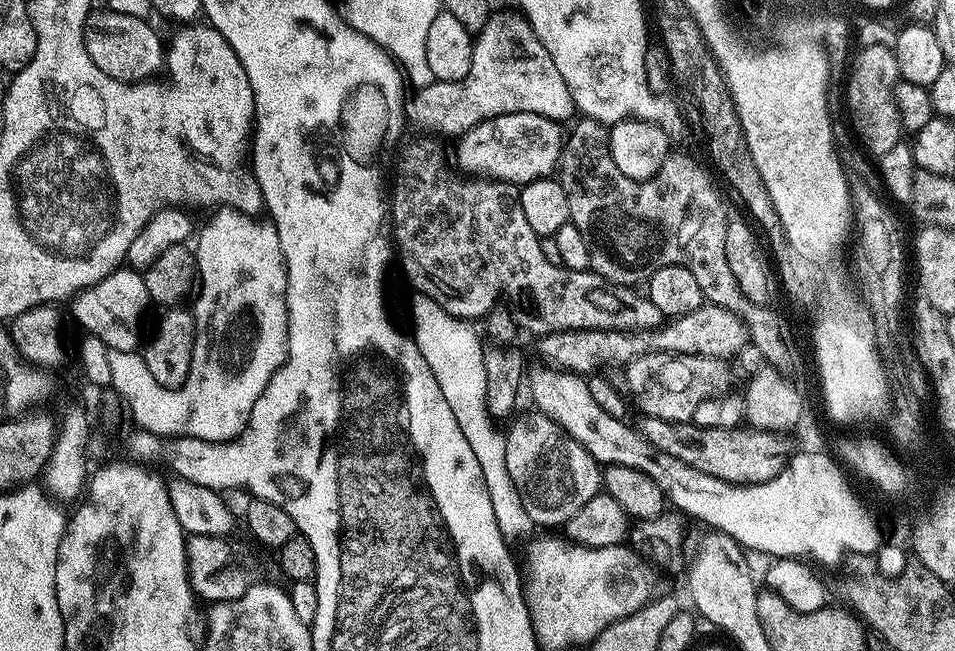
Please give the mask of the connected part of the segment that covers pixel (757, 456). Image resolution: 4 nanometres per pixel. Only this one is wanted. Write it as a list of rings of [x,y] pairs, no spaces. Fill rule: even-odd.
[[[644,416],[641,421],[638,424],[640,435],[659,452],[670,454],[694,470],[702,470],[706,475],[728,484],[764,484],[782,471],[789,455],[787,446],[780,441],[783,439],[777,433],[762,432],[751,426],[702,428],[693,422],[675,424],[653,416]]]

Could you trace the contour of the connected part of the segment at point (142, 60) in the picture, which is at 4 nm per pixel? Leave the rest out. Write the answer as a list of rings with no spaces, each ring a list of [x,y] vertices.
[[[93,11],[84,25],[84,44],[94,66],[115,80],[140,82],[166,64],[166,48],[159,34],[142,17],[128,12]]]

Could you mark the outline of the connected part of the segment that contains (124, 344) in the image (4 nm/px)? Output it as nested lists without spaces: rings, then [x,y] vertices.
[[[117,267],[101,281],[77,291],[72,302],[72,316],[84,327],[85,333],[96,335],[108,349],[137,351],[141,340],[136,327],[140,324],[140,311],[146,303],[144,276],[140,272],[138,274],[128,268]]]

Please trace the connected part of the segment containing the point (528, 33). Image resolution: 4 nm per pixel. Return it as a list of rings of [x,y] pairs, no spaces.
[[[519,11],[496,12],[489,15],[484,29],[475,37],[472,45],[472,61],[469,73],[462,83],[433,82],[427,88],[419,89],[416,97],[409,99],[406,104],[407,119],[412,119],[420,128],[433,128],[436,132],[446,132],[453,138],[469,132],[483,120],[493,120],[502,114],[515,112],[533,112],[557,122],[571,121],[574,116],[572,95],[562,78],[558,74],[558,66],[548,56],[548,49],[538,42],[530,22]]]

